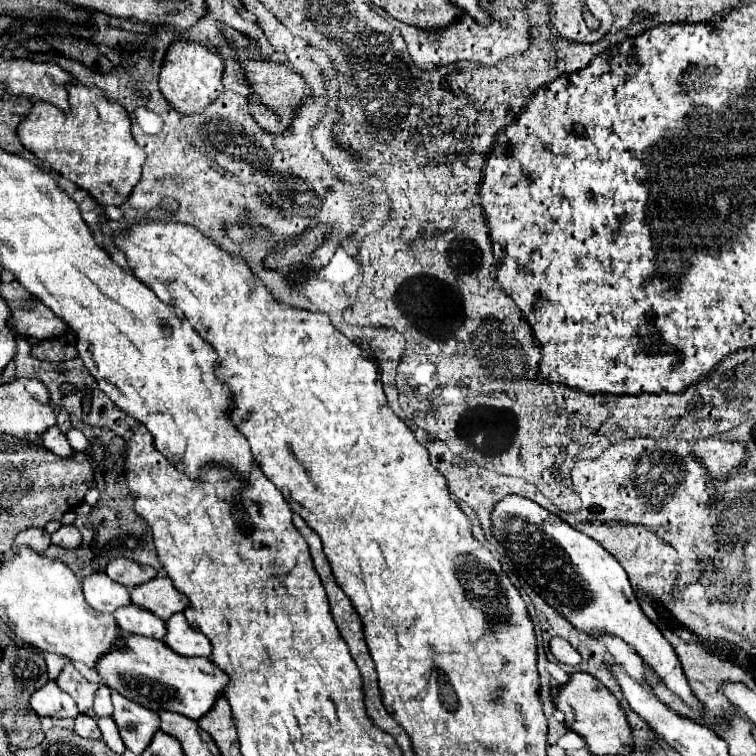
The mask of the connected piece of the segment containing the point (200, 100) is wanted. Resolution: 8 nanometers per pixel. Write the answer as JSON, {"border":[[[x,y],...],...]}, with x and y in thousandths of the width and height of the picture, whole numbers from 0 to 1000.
{"border":[[[230,56],[217,74],[217,87],[212,93],[212,119],[235,148],[265,151],[294,122],[294,98],[296,85],[288,69],[265,56]]]}

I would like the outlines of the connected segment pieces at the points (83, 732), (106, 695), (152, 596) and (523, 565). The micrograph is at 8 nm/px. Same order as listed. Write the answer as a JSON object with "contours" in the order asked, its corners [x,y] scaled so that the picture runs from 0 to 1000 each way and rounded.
{"contours":[[[[106,944],[101,950],[101,960],[98,966],[108,974],[108,976],[122,976],[122,979],[132,979],[132,966],[127,958],[127,950],[119,950],[114,944]]],[[[132,907],[124,921],[124,942],[127,947],[148,947],[147,911],[143,907]]],[[[209,762],[183,778],[175,780],[175,796],[180,802],[193,804],[212,820],[222,820],[233,810],[243,810],[251,799],[251,794],[238,786],[230,775],[228,767],[220,762]]],[[[667,656],[648,680],[651,709],[667,722],[685,759],[759,831],[775,839],[812,839],[836,852],[844,868],[857,878],[876,902],[899,921],[910,934],[926,937],[913,915],[897,868],[876,836],[854,817],[836,783],[831,762],[817,741],[788,714],[759,701],[741,683],[720,675],[690,656]]]]}

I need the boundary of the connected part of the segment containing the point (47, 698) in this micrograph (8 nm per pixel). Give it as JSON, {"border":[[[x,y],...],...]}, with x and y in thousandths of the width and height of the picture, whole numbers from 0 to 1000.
{"border":[[[71,899],[48,913],[40,921],[40,934],[50,947],[71,947],[71,950],[101,950],[103,937],[98,926],[82,915]]]}

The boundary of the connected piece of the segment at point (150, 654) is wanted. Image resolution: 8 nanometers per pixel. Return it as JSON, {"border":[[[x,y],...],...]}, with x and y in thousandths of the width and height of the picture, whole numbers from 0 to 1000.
{"border":[[[164,839],[167,857],[151,857],[135,873],[130,873],[127,889],[143,902],[143,907],[175,929],[188,931],[196,939],[225,939],[243,944],[254,952],[265,952],[286,926],[296,921],[302,892],[294,889],[278,870],[243,870],[225,862],[214,847],[198,847],[193,841]]]}

